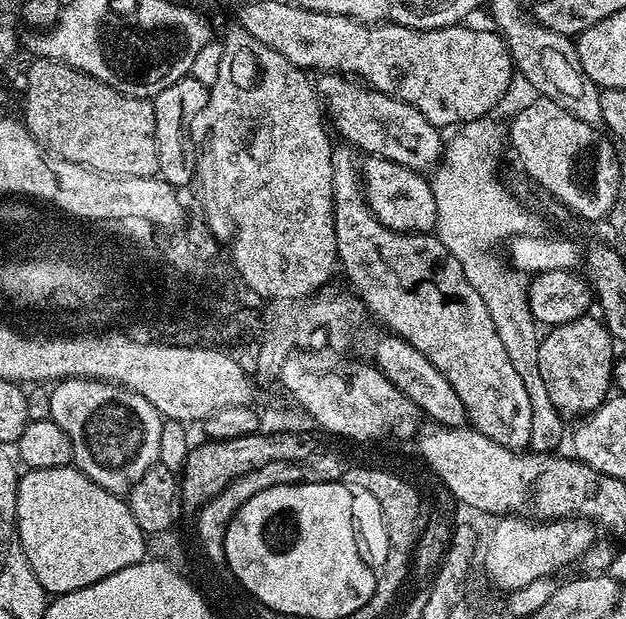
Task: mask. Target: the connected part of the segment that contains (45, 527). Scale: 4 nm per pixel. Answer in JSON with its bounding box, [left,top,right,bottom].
[16,465,146,597]

